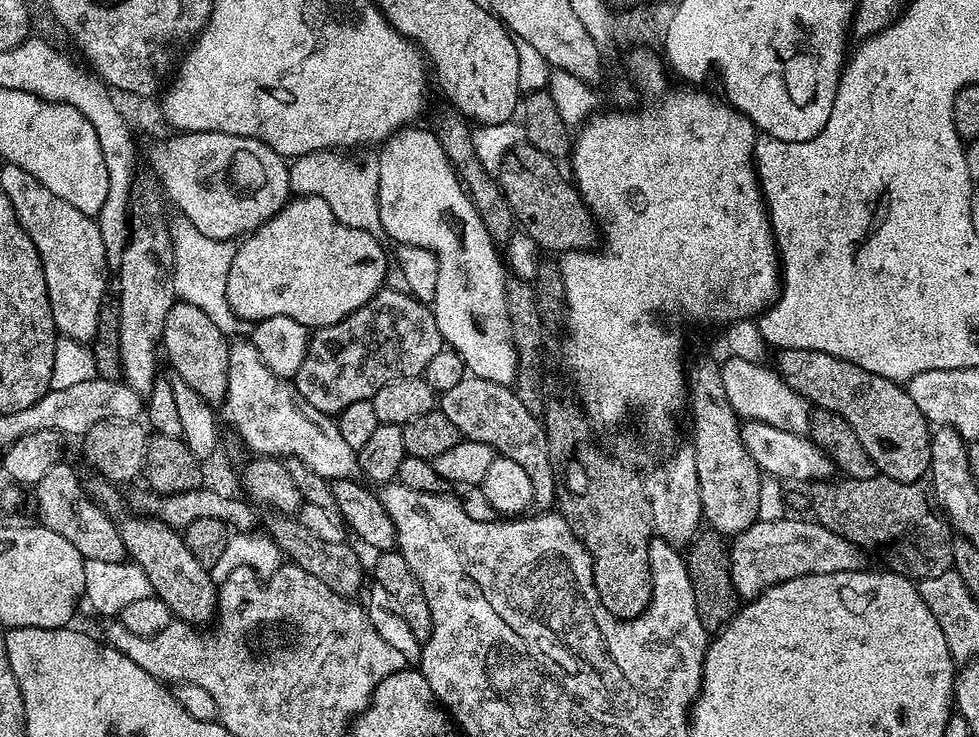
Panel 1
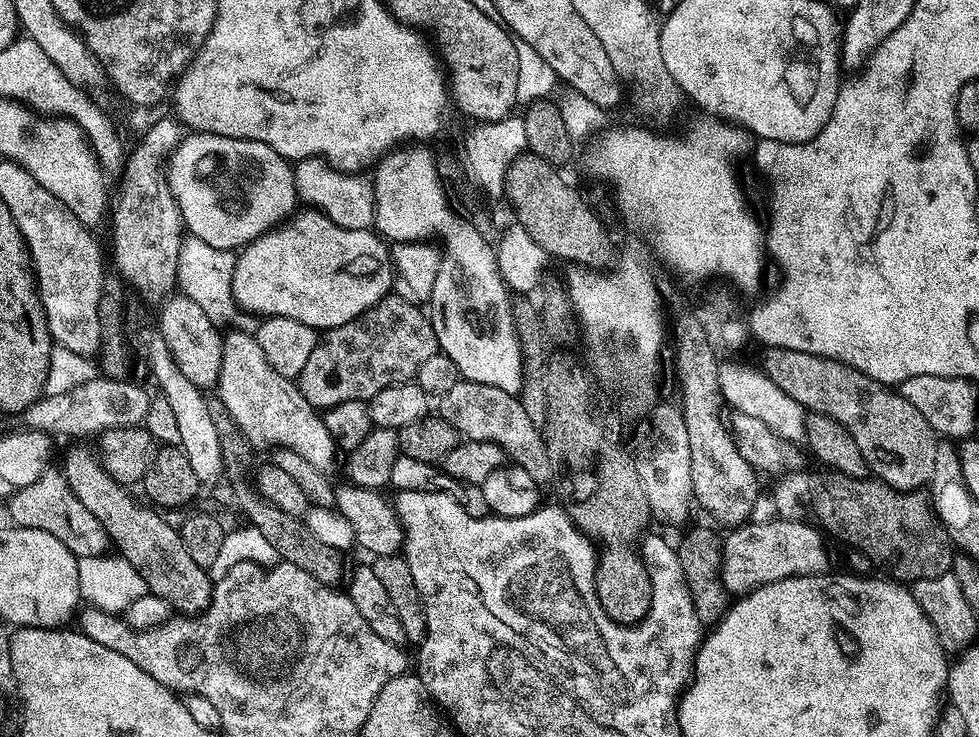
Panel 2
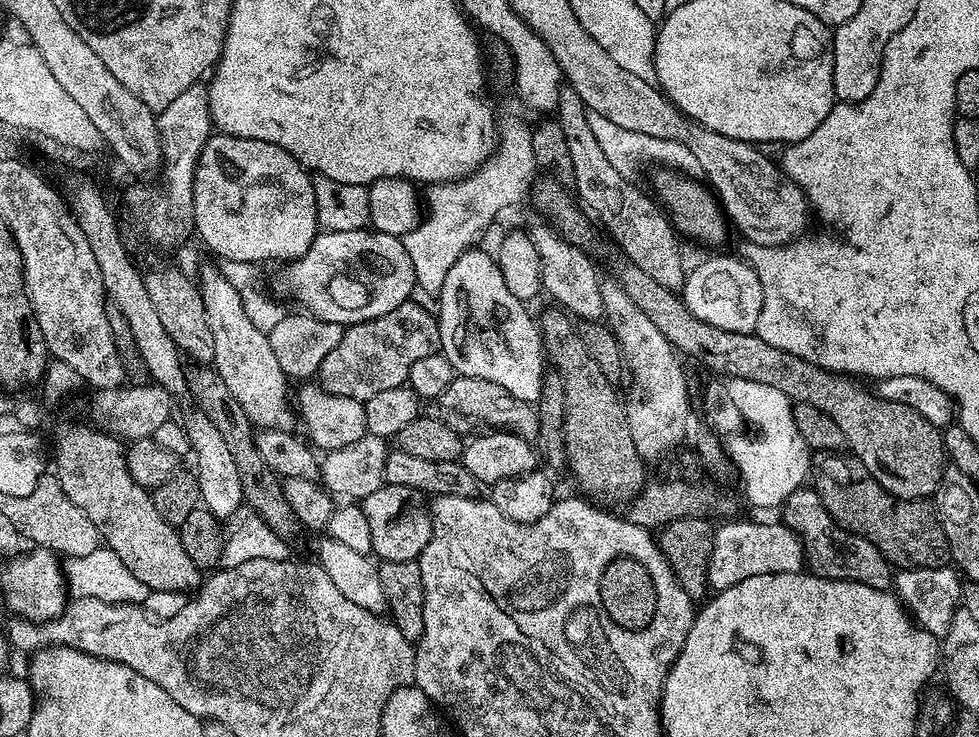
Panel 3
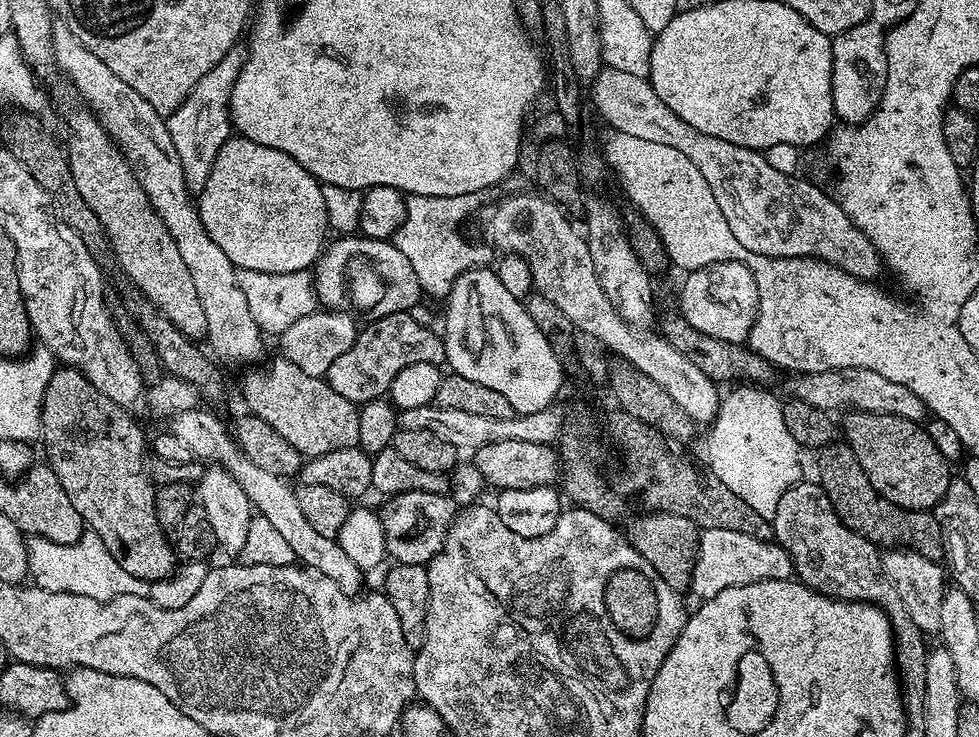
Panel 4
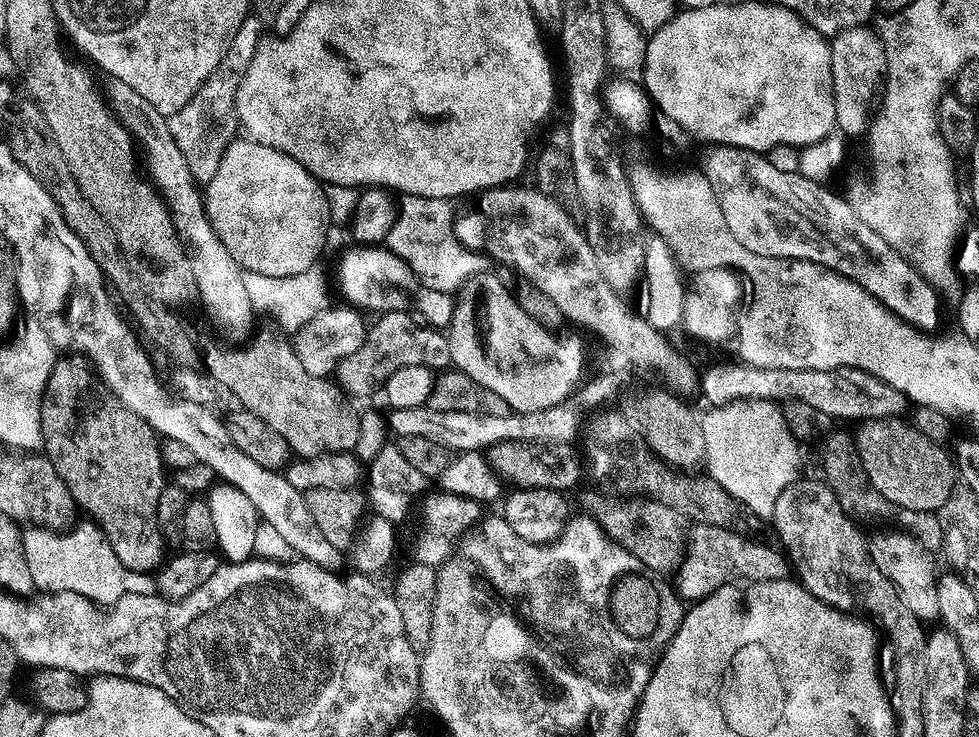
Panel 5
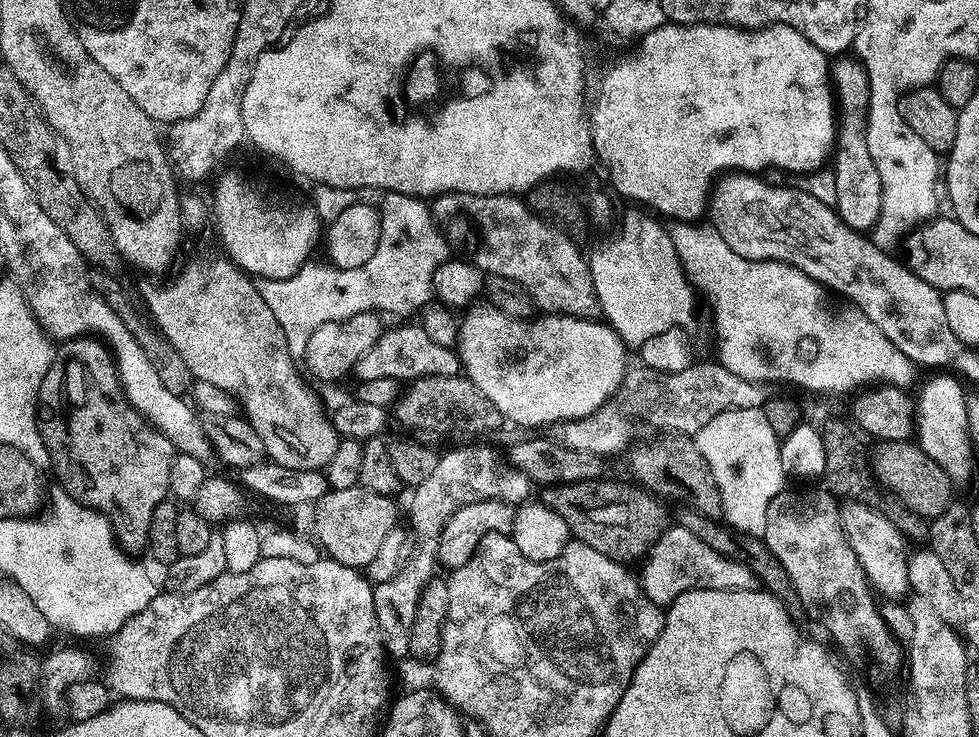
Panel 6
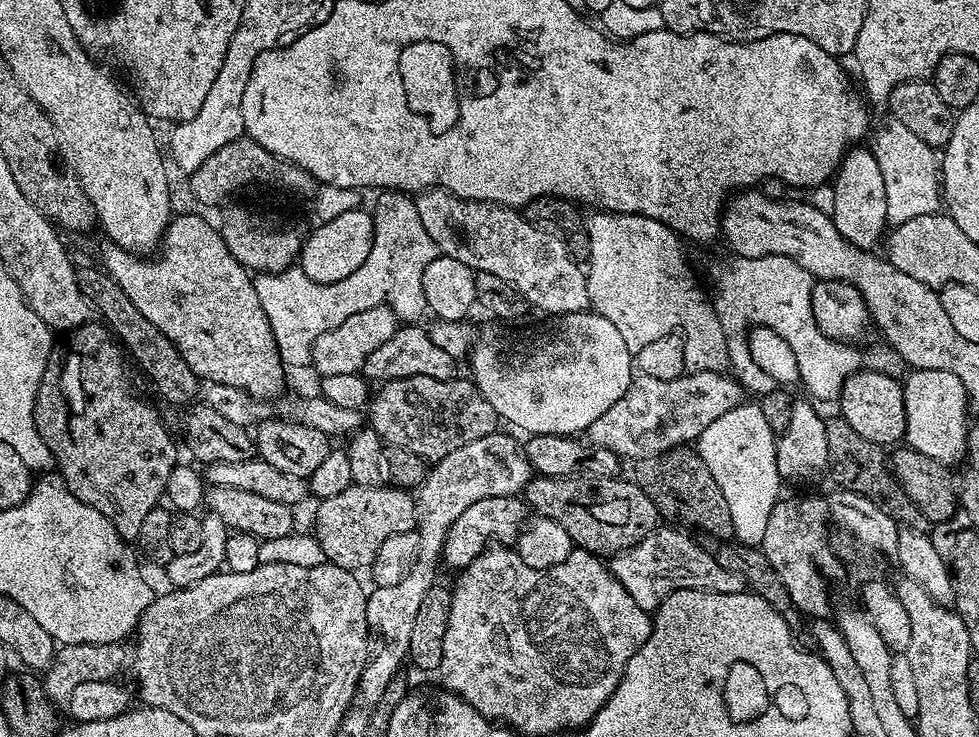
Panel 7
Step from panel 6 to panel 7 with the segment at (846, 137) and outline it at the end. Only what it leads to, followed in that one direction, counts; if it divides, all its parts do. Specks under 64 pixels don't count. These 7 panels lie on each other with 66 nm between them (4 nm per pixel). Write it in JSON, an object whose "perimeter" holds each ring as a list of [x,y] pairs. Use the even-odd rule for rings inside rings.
{"perimeter":[[[852,146],[849,147],[848,151],[844,153],[844,159],[840,161],[839,168],[836,169],[834,173],[834,179],[831,181],[831,186],[834,190],[834,210],[831,214],[832,221],[834,222],[834,226],[837,230],[842,234],[842,238],[846,238],[852,244],[856,245],[857,248],[867,248],[869,250],[875,249],[877,246],[876,239],[879,238],[885,233],[886,227],[884,228],[884,224],[887,225],[889,223],[888,215],[886,214],[886,182],[882,179],[882,166],[878,166],[878,158],[873,154],[871,147],[865,146],[865,148],[860,148],[861,146]]]}

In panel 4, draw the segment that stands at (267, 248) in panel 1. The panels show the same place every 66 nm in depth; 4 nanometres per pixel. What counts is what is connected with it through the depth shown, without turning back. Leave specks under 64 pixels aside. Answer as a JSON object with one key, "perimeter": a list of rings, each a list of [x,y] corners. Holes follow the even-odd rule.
{"perimeter":[[[348,234],[343,238],[336,238],[331,244],[332,241],[321,251],[320,259],[314,265],[314,291],[317,301],[325,309],[340,310],[345,307],[344,303],[348,300],[348,267],[352,260],[356,260],[360,268],[376,267],[377,274],[384,279],[384,289],[372,308],[373,317],[415,309],[415,304],[422,297],[418,274],[414,274],[414,266],[410,266],[406,254],[402,254],[402,250],[398,250],[392,240],[369,240],[366,236]]]}

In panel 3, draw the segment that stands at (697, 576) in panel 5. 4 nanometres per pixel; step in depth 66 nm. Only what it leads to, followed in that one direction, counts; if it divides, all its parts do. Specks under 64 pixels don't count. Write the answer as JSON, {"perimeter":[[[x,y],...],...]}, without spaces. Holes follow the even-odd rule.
{"perimeter":[[[724,522],[721,528],[717,527],[715,529],[713,538],[712,538],[712,553],[710,554],[710,562],[708,563],[708,587],[713,593],[724,592],[730,586],[735,584],[741,584],[746,582],[746,578],[754,578],[758,574],[790,574],[791,572],[801,571],[805,567],[806,557],[804,554],[804,547],[800,545],[800,539],[793,534],[791,530],[785,528],[783,523],[776,522],[776,524],[750,524],[744,522],[742,524],[730,524],[734,522]]]}

